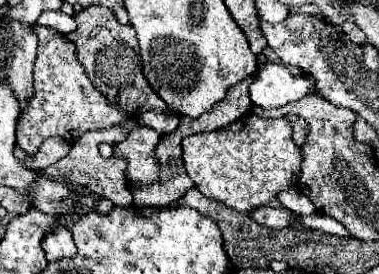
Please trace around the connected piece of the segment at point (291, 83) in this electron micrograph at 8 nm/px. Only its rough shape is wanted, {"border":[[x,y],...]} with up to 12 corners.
{"border":[[261,55],[249,87],[253,105],[285,107],[315,93],[309,77]]}

